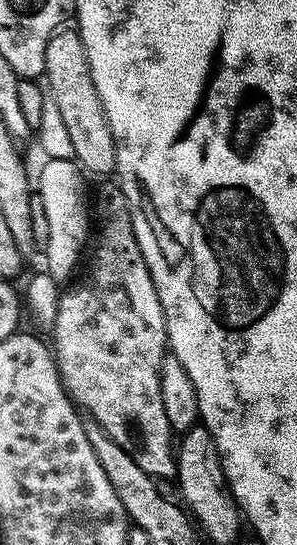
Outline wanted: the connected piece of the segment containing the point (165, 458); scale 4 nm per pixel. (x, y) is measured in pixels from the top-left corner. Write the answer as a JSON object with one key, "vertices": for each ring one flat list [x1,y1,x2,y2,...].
{"vertices":[[112,186,101,198,100,205,97,208,95,205,94,224,89,280,77,279,61,291,58,318,50,330,51,335,56,335,54,357,60,370,60,379,73,401,81,409,86,408,87,415,94,417,102,430,106,430,106,434,110,434,110,438,114,438,114,442,118,442,118,446,122,446,122,450,126,450,126,454,130,454,130,458,134,458,134,462,138,462,146,474,153,478,172,478,176,475,174,433,166,422,160,385,160,367,168,348,168,331,162,314,162,302,158,302,158,290,154,290,150,270,142,258,142,250,134,234,128,199,119,187]]}

